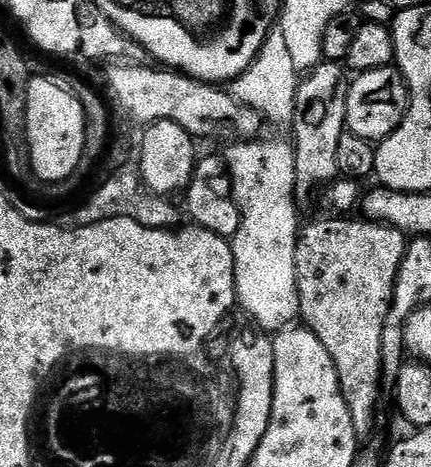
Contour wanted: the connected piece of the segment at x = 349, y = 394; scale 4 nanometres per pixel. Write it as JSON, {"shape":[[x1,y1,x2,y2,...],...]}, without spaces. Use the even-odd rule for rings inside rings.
{"shape":[[333,219,337,221,313,221,309,226,300,230,297,239,297,250,295,251,295,275,297,276,297,294,299,295,299,317,304,328,311,330,327,347,327,355,331,355,331,363,335,363,335,371,339,375,339,387,343,391,343,399,347,405,347,411,351,413,351,423,355,425,358,438,365,439,365,436,373,429,377,421,377,403,381,399,381,342,383,340,383,319,387,319,387,311,391,307,395,279,399,275,400,264,403,263,407,237,406,234,394,229,392,225,383,225,380,221,360,219,361,221,345,221,349,219]]}

